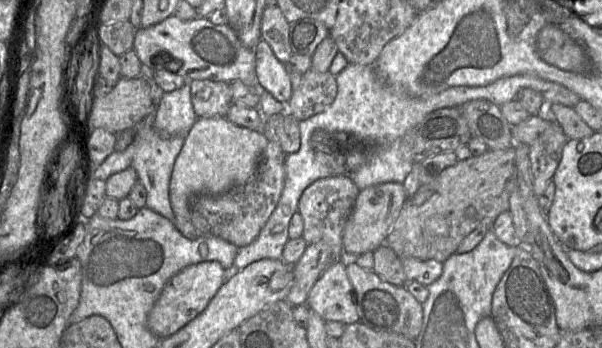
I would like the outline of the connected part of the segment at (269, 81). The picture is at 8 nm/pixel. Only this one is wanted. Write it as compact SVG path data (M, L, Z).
M260 40L255 52L257 83L276 100L287 103L292 95L291 79L285 64L280 62L264 40Z

